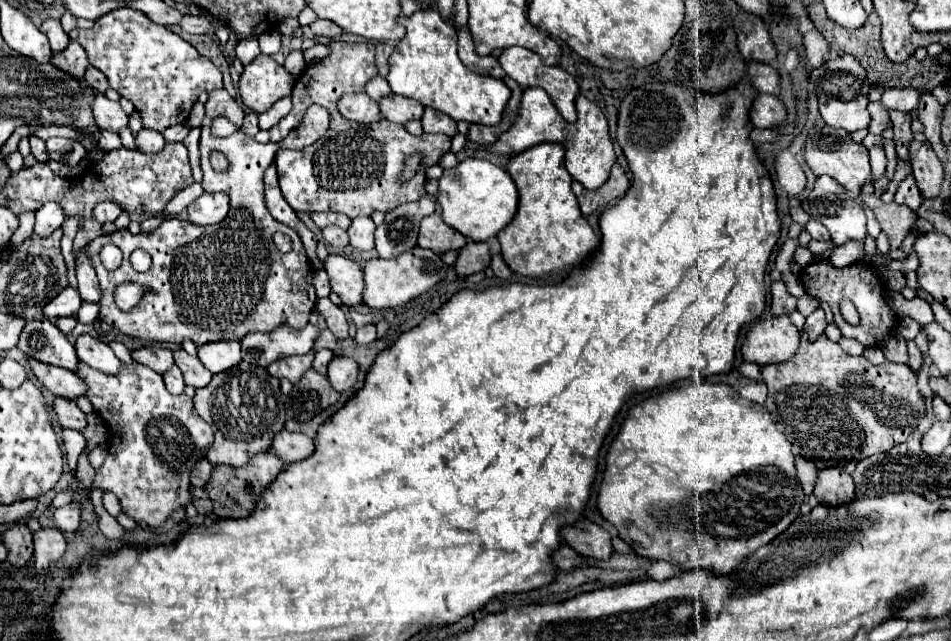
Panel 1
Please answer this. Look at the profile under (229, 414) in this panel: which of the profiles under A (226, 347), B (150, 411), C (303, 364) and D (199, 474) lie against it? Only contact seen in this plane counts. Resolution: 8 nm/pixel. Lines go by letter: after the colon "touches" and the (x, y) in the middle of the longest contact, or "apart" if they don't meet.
A: touches (228, 368)
B: touches (206, 422)
C: touches (271, 374)
D: touches (209, 461)

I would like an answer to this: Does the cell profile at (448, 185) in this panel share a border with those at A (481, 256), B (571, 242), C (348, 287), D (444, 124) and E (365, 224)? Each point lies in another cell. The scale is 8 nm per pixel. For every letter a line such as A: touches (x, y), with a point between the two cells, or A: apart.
A: touches (477, 241)
B: touches (517, 195)
C: apart
D: apart
E: apart

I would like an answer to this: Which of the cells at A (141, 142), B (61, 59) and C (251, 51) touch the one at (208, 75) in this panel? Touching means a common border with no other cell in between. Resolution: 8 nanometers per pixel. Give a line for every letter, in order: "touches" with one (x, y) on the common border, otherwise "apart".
A: touches (153, 129)
B: touches (83, 49)
C: apart

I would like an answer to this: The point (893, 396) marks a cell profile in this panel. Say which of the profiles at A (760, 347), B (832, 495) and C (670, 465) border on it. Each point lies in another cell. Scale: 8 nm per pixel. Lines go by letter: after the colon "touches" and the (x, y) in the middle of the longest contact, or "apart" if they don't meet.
A: touches (789, 358)
B: touches (830, 467)
C: touches (779, 430)

